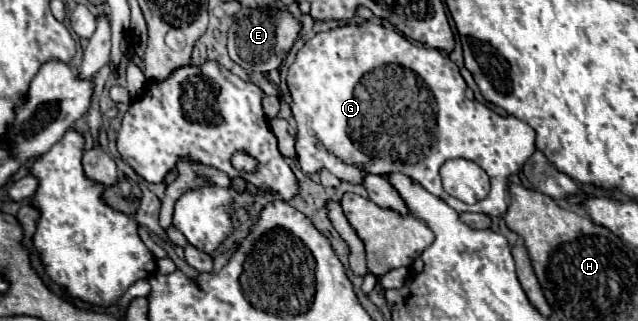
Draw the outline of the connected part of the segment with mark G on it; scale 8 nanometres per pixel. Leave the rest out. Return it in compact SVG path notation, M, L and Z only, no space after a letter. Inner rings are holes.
M373 22L347 24L329 32L315 34L297 52L297 58L287 74L287 86L293 98L291 104L293 118L297 122L297 138L295 138L297 160L305 174L321 172L325 168L343 182L363 184L363 178L367 174L389 176L401 172L409 176L413 182L417 182L421 188L431 192L433 196L441 198L457 212L483 212L495 218L507 212L505 196L507 196L509 176L521 172L523 164L535 152L535 130L529 124L513 116L503 118L485 104L477 100L469 100L465 96L467 84L453 60L449 60L435 48L415 46L405 36L381 24L373 24ZM449 158L467 158L471 162L477 162L489 174L491 190L487 198L469 206L443 192L439 168Z

